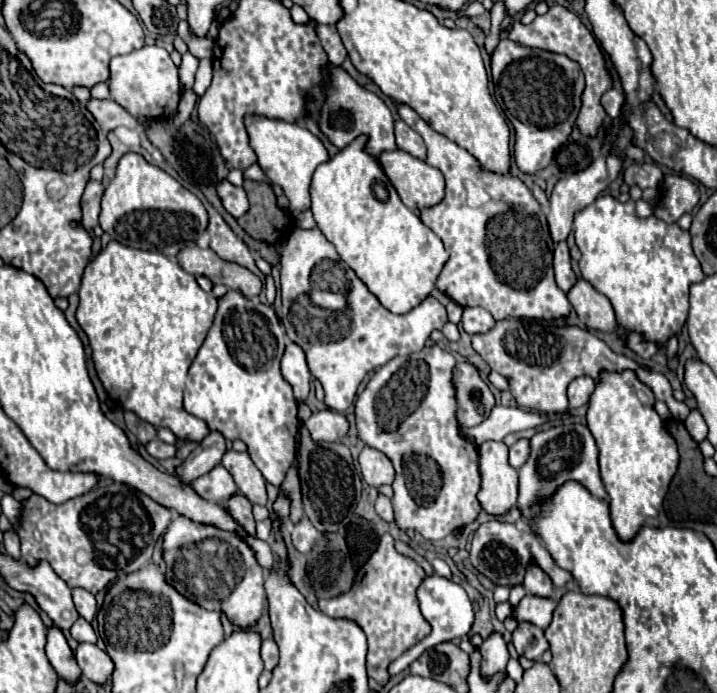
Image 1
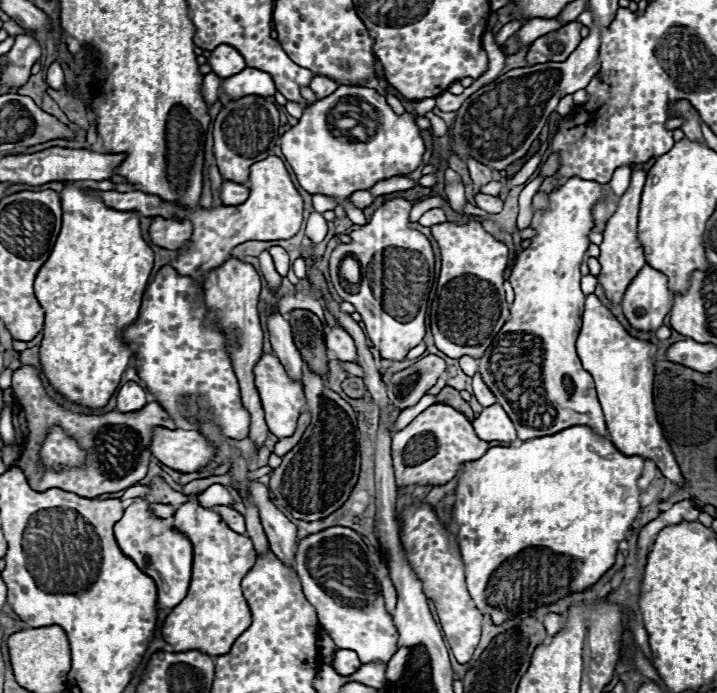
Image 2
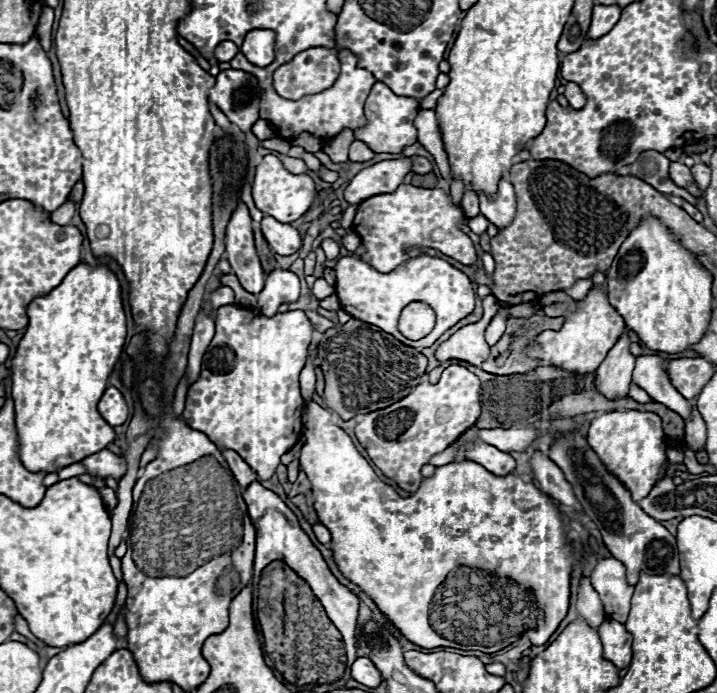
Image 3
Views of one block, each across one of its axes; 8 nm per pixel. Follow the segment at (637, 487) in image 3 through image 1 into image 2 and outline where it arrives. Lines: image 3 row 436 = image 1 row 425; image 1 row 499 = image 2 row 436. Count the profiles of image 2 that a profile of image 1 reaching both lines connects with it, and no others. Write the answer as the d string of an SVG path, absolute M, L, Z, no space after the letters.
M586 296L584 326L580 330L578 356L586 372L592 374L598 390L598 400L608 426L610 442L626 456L642 456L658 464L660 472L674 484L684 484L680 468L674 460L670 444L666 442L658 416L654 410L654 354L656 346L644 340L632 338L622 324L612 316L612 312L594 296Z

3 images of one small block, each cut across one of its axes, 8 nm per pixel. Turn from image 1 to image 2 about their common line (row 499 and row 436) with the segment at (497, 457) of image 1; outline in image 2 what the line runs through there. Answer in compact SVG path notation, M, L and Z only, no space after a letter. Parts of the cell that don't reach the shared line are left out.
M498 404L484 408L484 412L472 424L480 440L486 440L486 442L494 442L494 440L514 442L516 440L516 428L510 422L508 414Z

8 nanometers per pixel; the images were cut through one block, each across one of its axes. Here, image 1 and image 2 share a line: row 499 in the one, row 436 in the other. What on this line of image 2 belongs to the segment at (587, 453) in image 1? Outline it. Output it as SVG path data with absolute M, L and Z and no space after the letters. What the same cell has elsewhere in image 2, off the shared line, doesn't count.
M578 176L570 178L560 190L550 192L550 208L546 212L534 212L530 228L536 230L532 244L524 248L512 268L510 284L514 286L516 298L510 306L510 320L496 334L484 356L480 356L478 372L496 396L498 404L508 412L510 420L516 424L518 438L530 440L540 436L552 436L570 426L590 426L598 436L606 436L602 408L596 398L592 376L582 368L580 358L576 354L576 338L582 326L584 312L584 294L580 290L580 264L586 258L588 250L588 234L594 226L592 206L604 198L602 184L588 182Z

